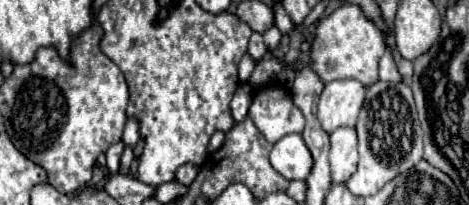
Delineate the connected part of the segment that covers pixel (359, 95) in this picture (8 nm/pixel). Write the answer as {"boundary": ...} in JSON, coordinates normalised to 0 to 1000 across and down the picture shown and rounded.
{"boundary":[[[757,380],[697,400],[684,478],[676,576],[693,644],[710,644],[723,615],[757,615],[765,537],[778,488],[783,420]]]}

